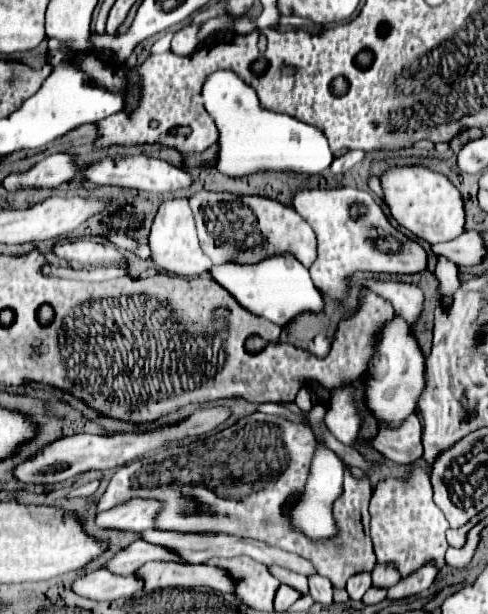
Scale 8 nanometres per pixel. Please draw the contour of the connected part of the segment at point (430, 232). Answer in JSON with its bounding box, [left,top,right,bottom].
[382,166,464,244]

